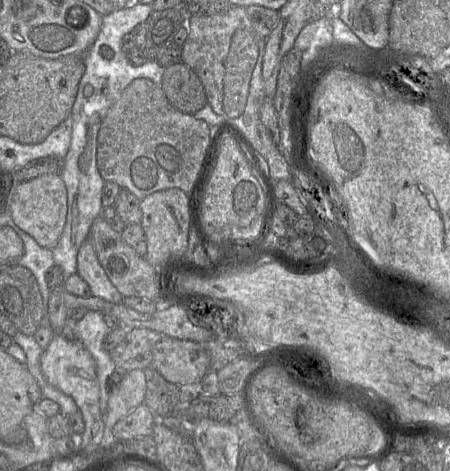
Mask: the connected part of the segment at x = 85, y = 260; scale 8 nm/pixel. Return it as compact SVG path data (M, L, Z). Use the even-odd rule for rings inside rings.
M89 236L81 244L77 253L77 274L88 284L93 296L114 304L123 303L124 297L100 265Z

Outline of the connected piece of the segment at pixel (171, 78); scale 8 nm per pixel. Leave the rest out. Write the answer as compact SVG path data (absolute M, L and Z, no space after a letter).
M182 62L164 69L161 89L170 105L184 114L193 115L206 104L201 81Z

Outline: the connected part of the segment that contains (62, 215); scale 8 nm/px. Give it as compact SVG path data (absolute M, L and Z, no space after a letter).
M43 174L6 186L2 205L9 211L14 223L41 247L53 249L57 245L67 216L67 190L59 174Z

